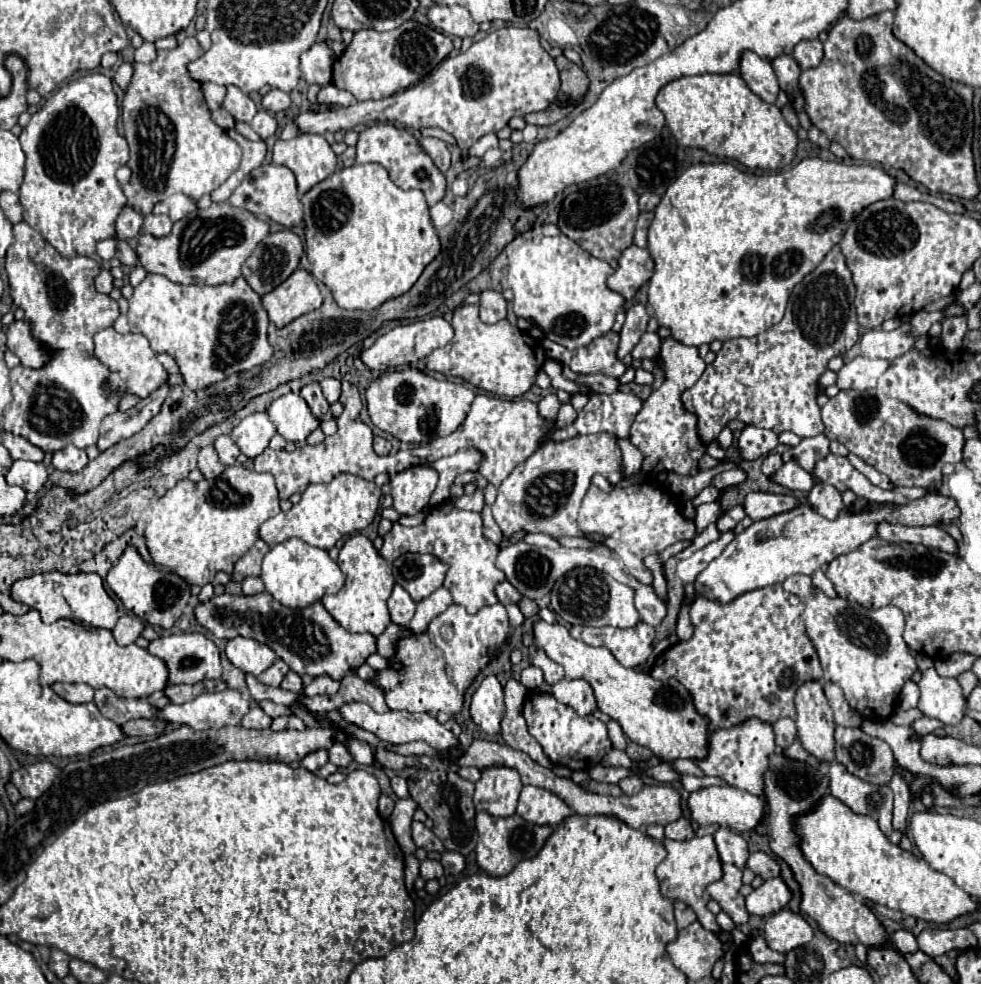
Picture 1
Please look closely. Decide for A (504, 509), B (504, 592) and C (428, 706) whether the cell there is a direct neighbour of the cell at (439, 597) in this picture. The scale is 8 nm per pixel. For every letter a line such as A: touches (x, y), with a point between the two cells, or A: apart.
A: apart
B: apart
C: touches (432, 619)

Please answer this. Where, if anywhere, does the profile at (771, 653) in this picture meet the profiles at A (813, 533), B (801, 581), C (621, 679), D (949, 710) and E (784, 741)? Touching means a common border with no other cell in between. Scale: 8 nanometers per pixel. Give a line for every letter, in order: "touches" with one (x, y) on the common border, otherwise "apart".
A: touches (733, 600)
B: touches (790, 593)
C: touches (688, 692)
D: apart
E: touches (784, 717)

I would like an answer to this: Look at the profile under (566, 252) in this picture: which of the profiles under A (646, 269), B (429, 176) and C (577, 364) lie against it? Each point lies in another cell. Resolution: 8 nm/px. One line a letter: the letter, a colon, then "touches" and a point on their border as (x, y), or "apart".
A: touches (614, 290)
B: apart
C: touches (579, 346)

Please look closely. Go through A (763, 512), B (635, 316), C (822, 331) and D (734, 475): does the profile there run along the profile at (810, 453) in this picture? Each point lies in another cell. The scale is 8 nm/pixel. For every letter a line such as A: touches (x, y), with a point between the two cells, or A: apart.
A: apart
B: apart
C: touches (812, 436)
D: apart

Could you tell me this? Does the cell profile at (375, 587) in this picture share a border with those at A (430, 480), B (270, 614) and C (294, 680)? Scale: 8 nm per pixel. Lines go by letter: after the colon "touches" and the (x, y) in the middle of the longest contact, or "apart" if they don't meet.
A: apart
B: touches (342, 626)
C: apart

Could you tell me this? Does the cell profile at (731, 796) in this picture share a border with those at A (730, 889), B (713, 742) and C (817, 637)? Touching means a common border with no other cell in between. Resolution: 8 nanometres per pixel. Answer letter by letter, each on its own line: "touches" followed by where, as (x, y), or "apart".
A: apart
B: touches (747, 790)
C: apart

